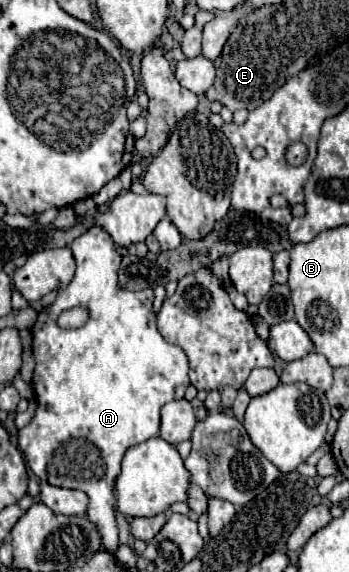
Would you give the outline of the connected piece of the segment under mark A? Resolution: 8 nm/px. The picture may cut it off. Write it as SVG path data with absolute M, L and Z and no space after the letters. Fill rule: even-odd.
M93 225L71 243L71 251L77 261L73 281L59 289L53 305L41 311L37 323L33 325L33 357L37 363L33 389L37 395L37 409L29 425L19 429L19 449L41 483L51 483L63 489L79 489L89 495L87 515L99 531L101 551L115 553L115 547L119 545L115 479L121 471L121 459L129 447L139 445L159 433L161 407L169 401L183 399L183 393L189 387L189 365L183 349L167 343L155 327L155 313L151 311L153 289L143 289L137 293L119 289L117 269L121 255L117 253L115 243L105 229ZM77 305L89 309L89 321L79 329L59 329L59 313ZM79 439L89 441L91 447L97 449L61 449L73 447L69 443Z

